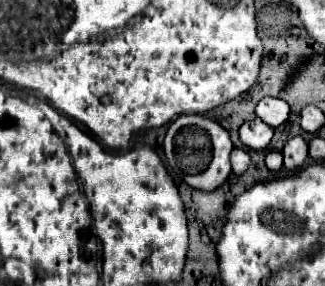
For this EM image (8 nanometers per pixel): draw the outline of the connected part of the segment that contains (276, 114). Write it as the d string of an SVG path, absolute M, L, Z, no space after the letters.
M262 98L256 106L258 118L262 118L272 128L280 126L288 118L288 112L290 112L288 104L280 98Z

